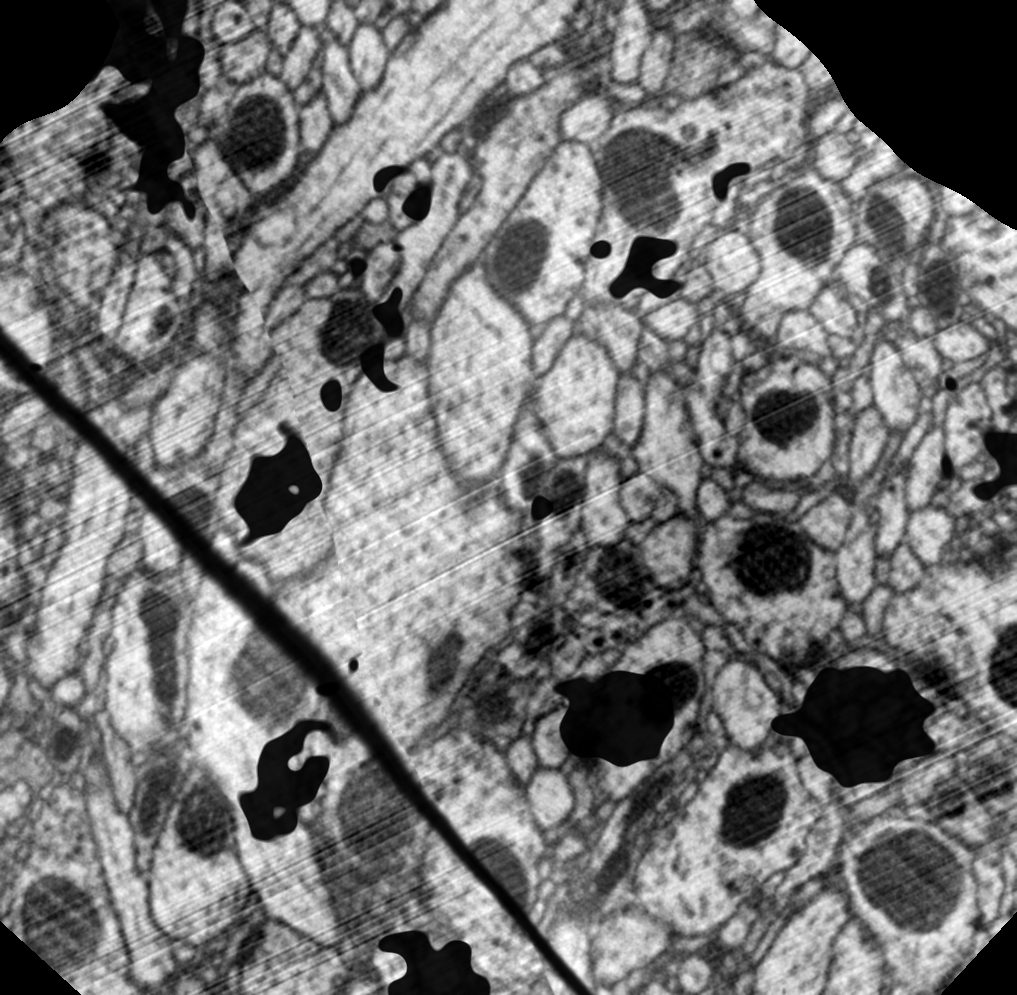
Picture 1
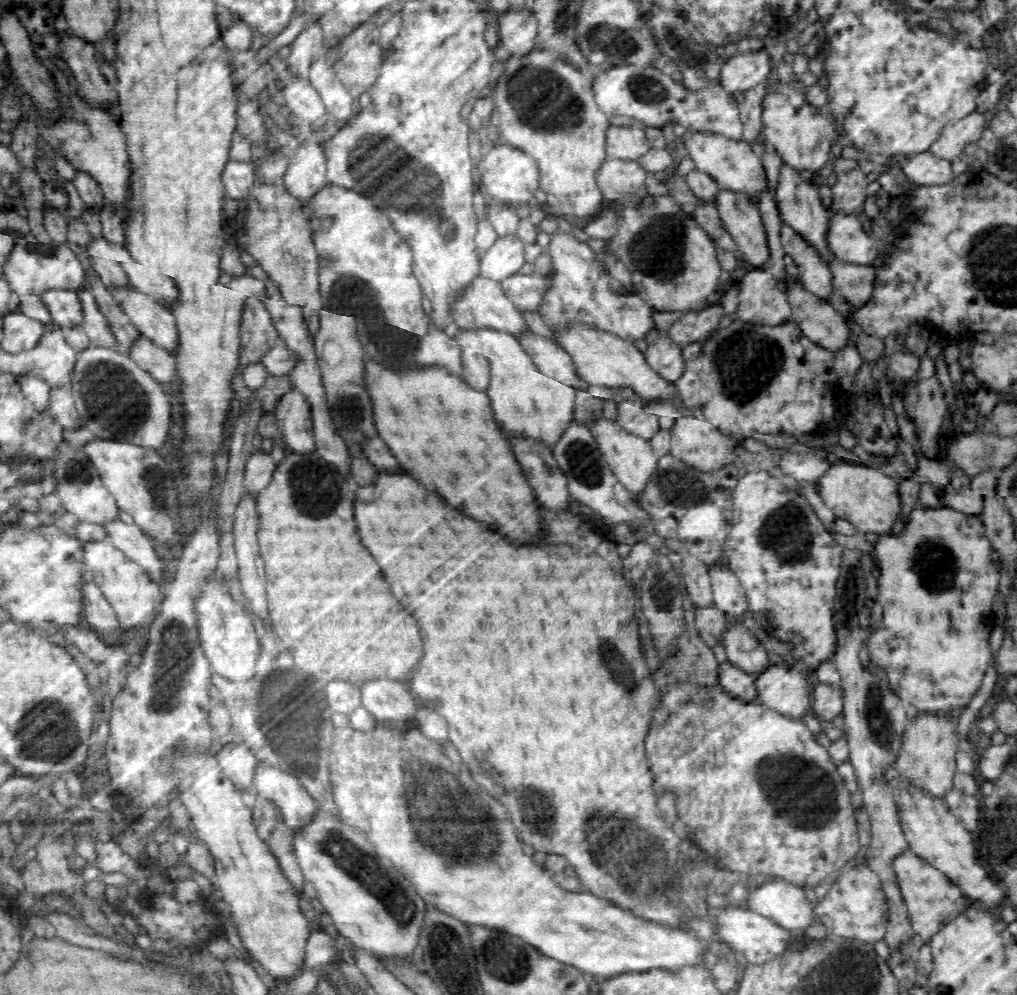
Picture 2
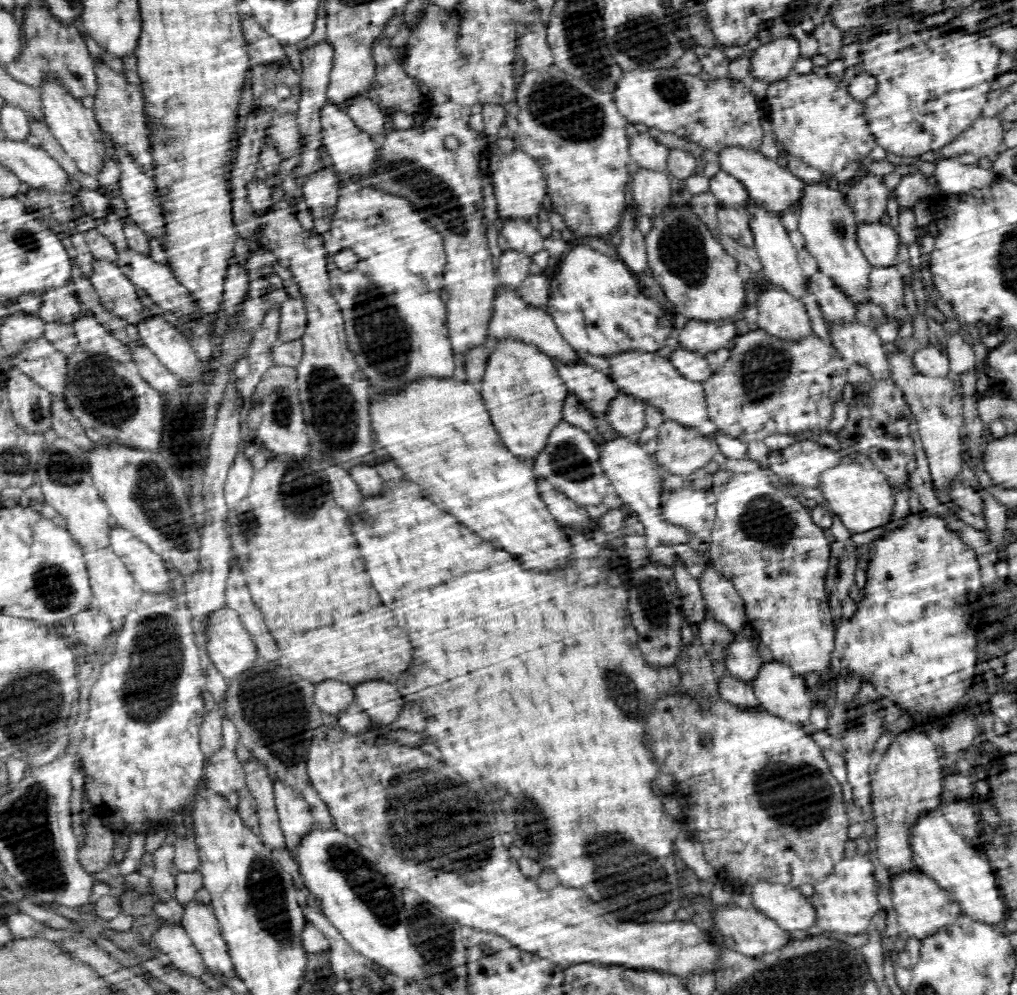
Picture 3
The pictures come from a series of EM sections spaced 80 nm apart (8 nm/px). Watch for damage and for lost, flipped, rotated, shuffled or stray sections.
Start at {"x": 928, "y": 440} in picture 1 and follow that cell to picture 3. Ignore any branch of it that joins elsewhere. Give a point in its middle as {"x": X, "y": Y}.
{"x": 829, "y": 225}

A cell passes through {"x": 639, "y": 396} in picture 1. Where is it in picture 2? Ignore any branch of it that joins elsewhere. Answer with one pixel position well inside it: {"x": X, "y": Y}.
{"x": 557, "y": 367}

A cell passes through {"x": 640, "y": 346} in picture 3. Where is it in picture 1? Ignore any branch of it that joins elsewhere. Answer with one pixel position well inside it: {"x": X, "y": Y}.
{"x": 719, "y": 450}

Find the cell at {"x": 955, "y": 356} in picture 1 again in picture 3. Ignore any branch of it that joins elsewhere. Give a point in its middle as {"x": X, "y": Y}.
{"x": 775, "y": 60}

